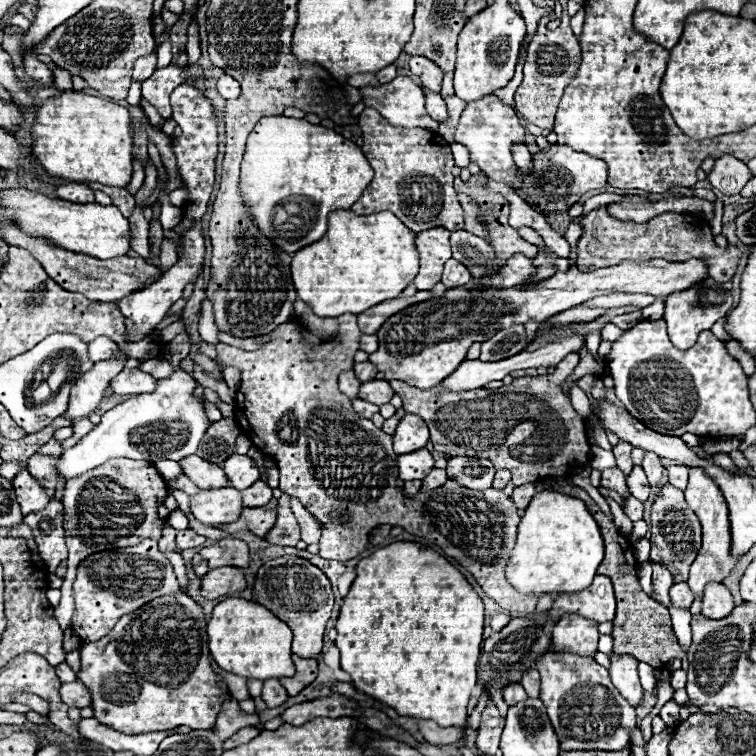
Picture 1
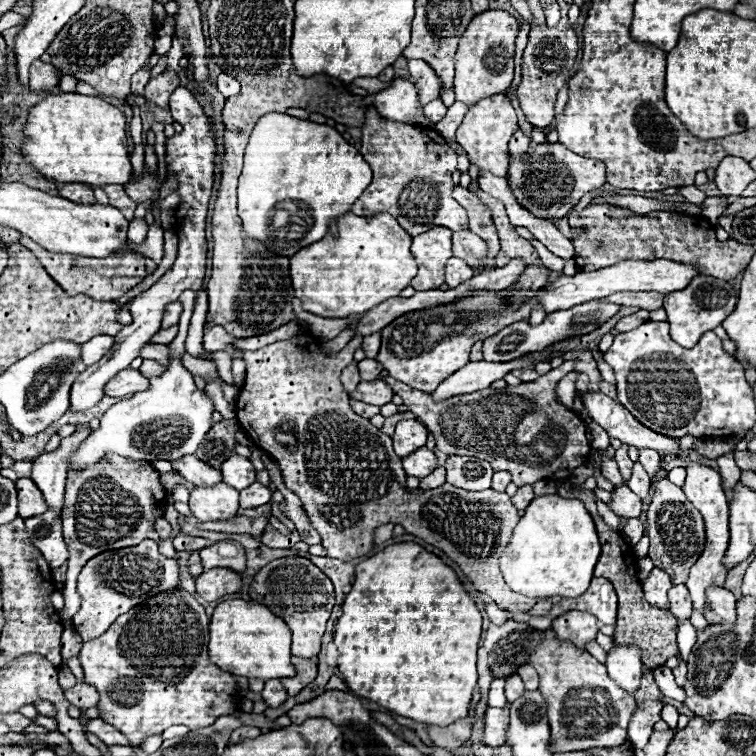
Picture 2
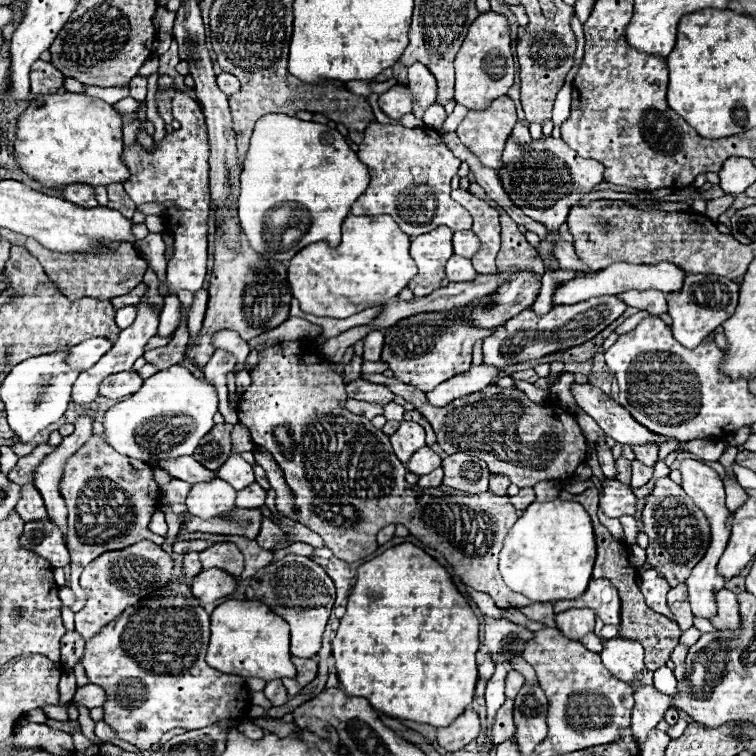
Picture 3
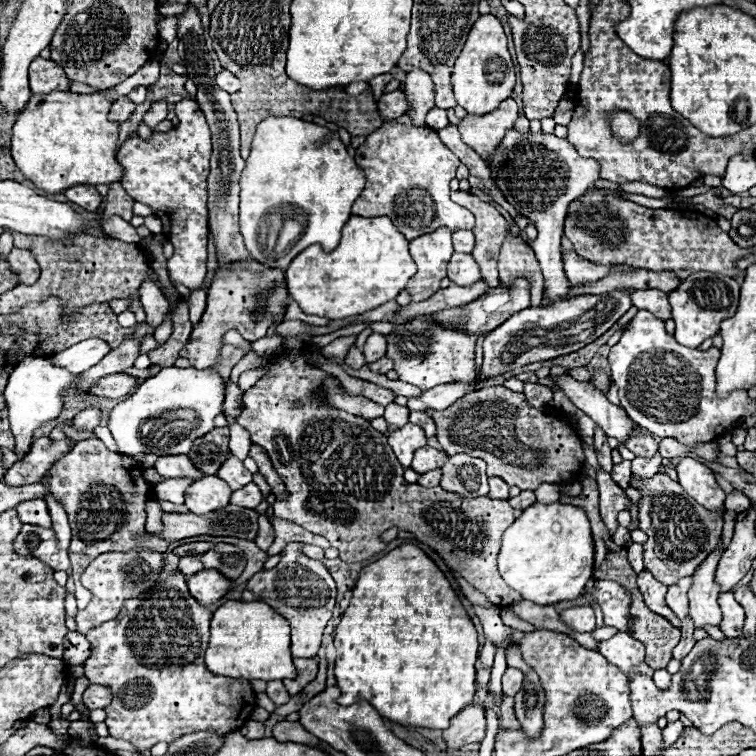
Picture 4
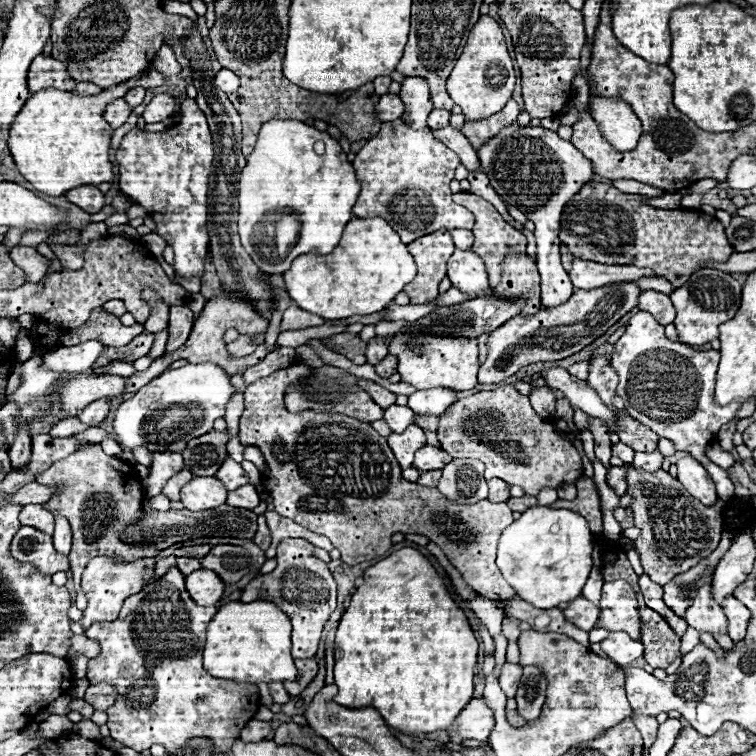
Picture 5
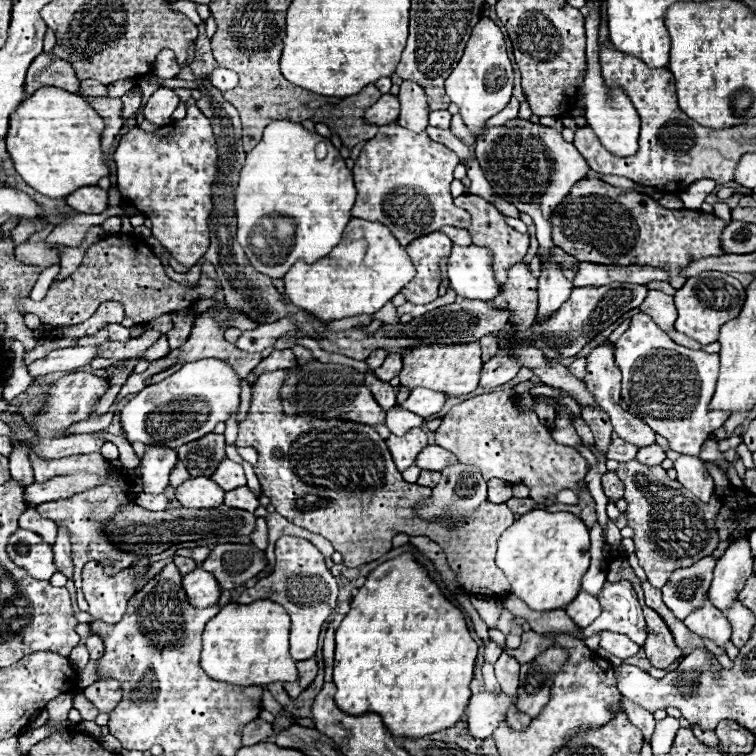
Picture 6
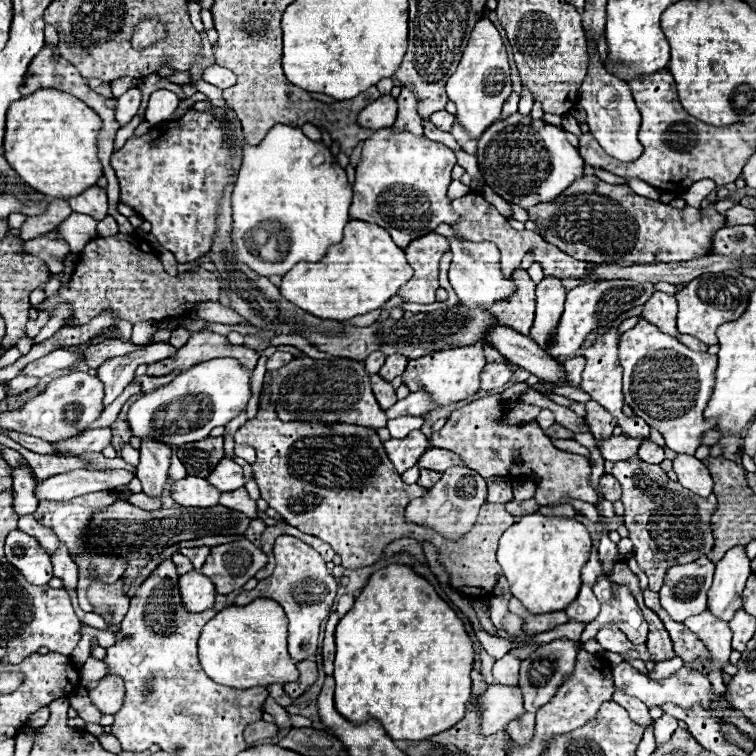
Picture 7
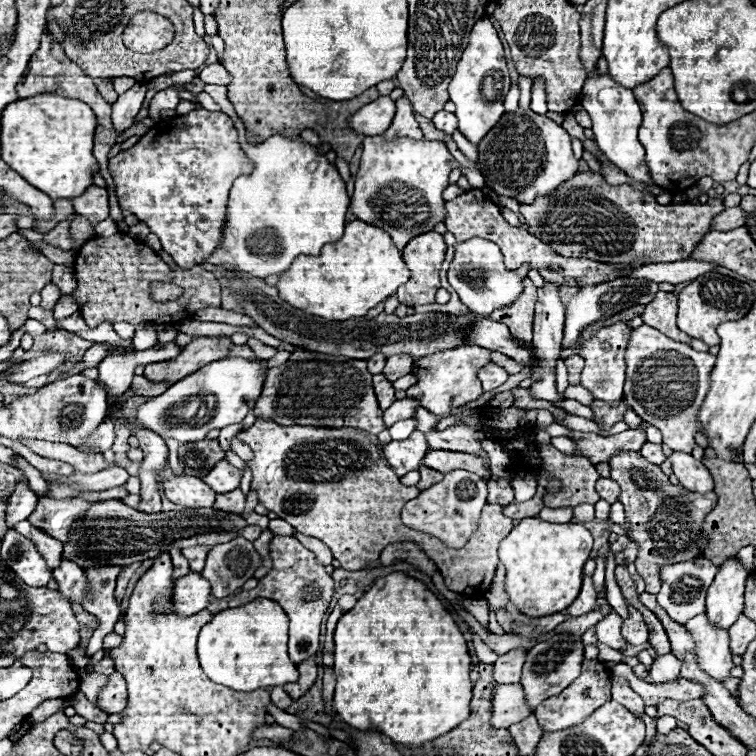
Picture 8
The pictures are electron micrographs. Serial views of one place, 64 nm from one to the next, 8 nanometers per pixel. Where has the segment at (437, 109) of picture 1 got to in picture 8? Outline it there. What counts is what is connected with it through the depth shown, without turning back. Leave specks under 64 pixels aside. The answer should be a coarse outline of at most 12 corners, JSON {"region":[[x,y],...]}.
{"region":[[446,110],[436,112],[434,126],[446,134],[458,128],[456,116]]}

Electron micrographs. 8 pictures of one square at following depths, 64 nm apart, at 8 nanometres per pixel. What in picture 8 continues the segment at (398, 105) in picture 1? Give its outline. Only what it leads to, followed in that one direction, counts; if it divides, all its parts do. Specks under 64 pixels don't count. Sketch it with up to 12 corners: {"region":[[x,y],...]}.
{"region":[[390,96],[362,106],[350,126],[364,136],[388,130],[396,114]]}

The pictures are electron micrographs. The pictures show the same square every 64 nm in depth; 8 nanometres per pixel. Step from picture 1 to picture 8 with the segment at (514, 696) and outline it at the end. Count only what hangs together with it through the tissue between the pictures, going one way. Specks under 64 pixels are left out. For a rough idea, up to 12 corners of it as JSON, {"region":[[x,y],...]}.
{"region":[[514,648],[494,662],[498,684],[520,682],[524,648]]}

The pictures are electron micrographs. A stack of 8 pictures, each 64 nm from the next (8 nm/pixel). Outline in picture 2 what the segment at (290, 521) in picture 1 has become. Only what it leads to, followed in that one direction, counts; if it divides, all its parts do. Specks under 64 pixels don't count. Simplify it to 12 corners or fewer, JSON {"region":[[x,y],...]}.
{"region":[[276,528],[262,534],[262,544],[270,548],[292,548],[300,542],[296,530],[290,536],[280,534]]}

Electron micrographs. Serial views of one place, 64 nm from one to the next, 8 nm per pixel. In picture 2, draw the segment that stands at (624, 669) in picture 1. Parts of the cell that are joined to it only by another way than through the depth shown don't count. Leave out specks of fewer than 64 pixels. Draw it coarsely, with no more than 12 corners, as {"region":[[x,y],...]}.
{"region":[[614,646],[606,668],[628,694],[636,694],[642,678],[640,650]]}

